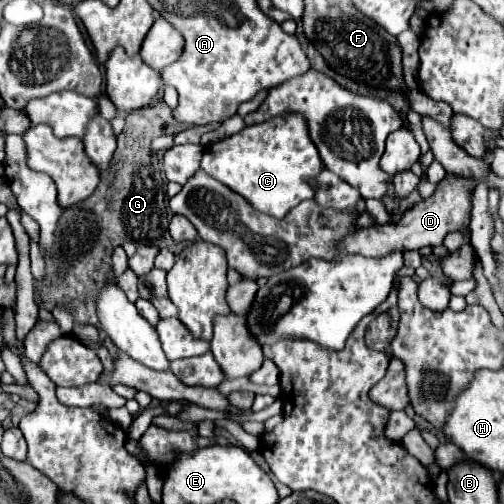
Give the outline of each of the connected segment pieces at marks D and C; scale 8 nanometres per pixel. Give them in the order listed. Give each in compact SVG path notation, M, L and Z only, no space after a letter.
M447 173L435 193L423 201L419 201L413 209L409 209L403 219L395 225L375 225L369 229L359 229L353 235L347 235L341 243L339 249L347 253L359 253L367 257L385 257L393 251L407 251L407 249L423 249L427 245L435 247L441 245L443 239L453 233L453 231L463 231L469 227L471 221L471 193L475 179L463 179L463 175L451 175Z
M287 113L259 125L243 127L239 133L209 145L203 151L201 169L229 189L243 195L255 209L283 219L289 209L305 199L313 199L315 193L307 179L319 175L323 163L309 137L307 121L303 115Z

